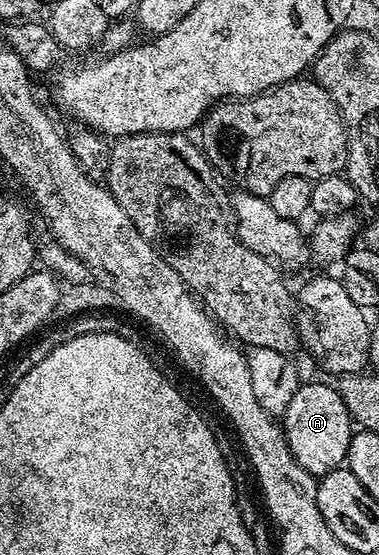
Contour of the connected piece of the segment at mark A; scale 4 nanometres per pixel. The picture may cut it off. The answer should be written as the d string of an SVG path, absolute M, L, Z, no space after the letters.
M301 383L300 388L290 398L282 417L284 437L290 446L290 454L314 477L322 477L335 468L341 467L348 459L348 447L354 431L354 421L340 397L339 391L328 384Z

